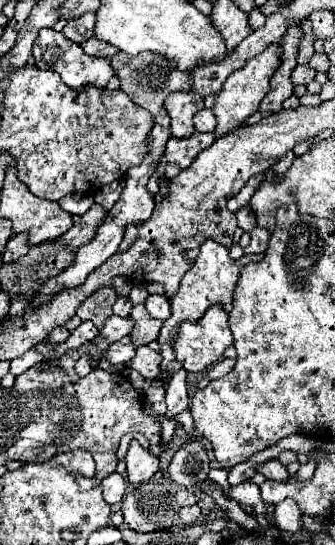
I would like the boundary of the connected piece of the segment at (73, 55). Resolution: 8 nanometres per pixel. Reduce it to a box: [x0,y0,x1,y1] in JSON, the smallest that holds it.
[32,28,114,90]

